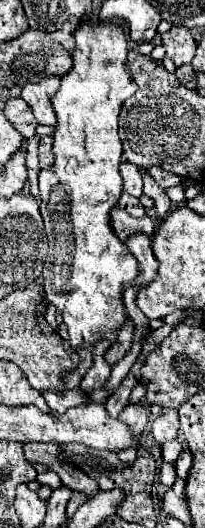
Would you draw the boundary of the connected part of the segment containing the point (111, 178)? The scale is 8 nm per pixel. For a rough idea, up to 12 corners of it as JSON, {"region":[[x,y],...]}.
{"region":[[79,25],[39,173],[43,289],[71,349],[117,343],[139,275],[109,225],[117,115],[117,25]]}

